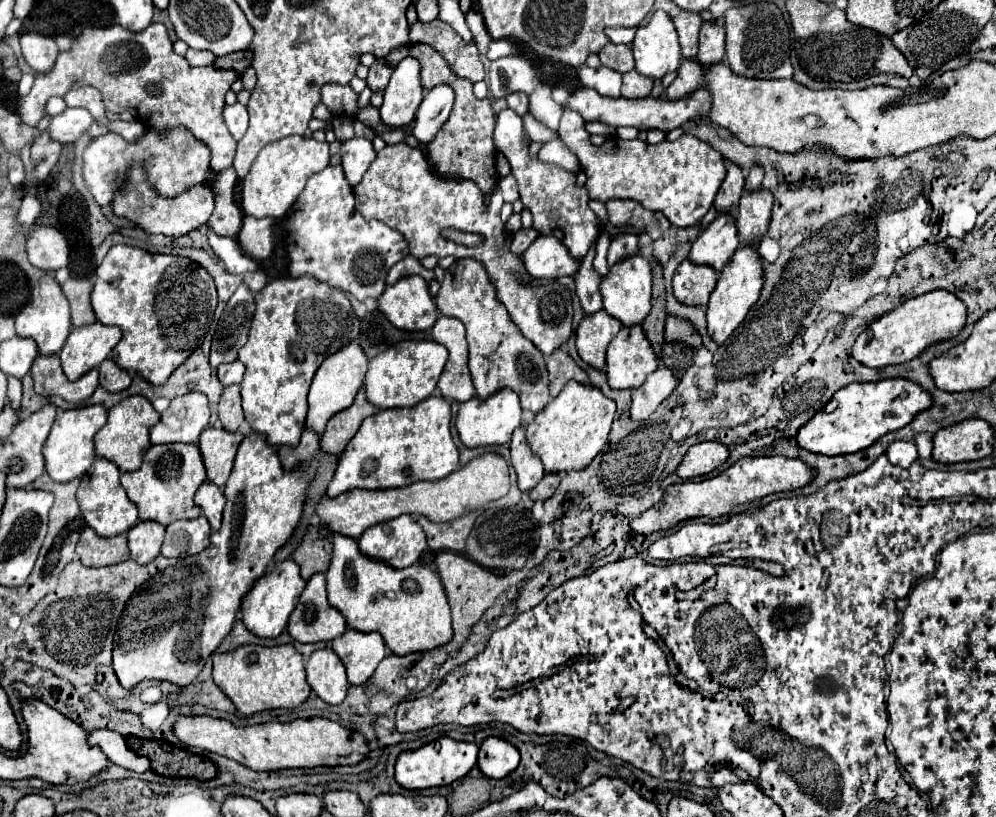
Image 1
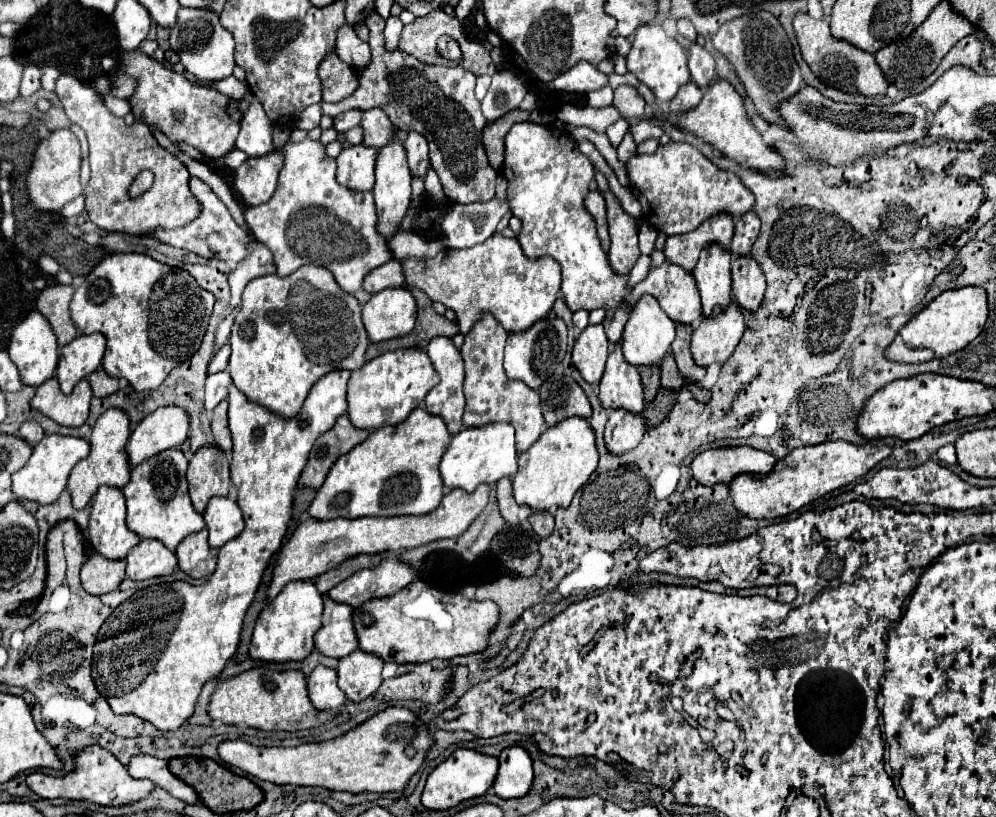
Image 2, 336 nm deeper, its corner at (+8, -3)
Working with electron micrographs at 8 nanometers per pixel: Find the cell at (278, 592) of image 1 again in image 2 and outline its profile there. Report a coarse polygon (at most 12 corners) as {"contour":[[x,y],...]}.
{"contour":[[292,582],[260,612],[250,658],[300,662],[324,598]]}

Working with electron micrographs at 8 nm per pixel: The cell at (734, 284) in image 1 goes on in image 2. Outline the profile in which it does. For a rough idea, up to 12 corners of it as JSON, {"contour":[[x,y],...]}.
{"contour":[[730,304],[692,334],[698,366],[724,364],[744,334]]}

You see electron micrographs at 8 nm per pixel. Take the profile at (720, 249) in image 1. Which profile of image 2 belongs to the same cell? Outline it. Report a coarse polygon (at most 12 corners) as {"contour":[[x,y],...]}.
{"contour":[[704,248],[692,272],[702,316],[732,302],[732,254]]}

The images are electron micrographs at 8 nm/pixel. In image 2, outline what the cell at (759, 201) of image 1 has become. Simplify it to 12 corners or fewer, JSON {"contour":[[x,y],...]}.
{"contour":[[752,256],[732,260],[732,296],[748,312],[762,304],[766,278]]}

